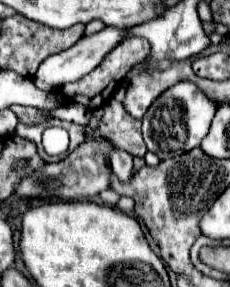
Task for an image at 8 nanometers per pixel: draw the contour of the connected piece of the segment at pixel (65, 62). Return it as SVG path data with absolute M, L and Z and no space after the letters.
M108 26L108 28L104 28L104 30L100 30L100 32L92 34L92 36L84 36L84 38L80 38L72 48L60 52L60 54L48 56L48 58L40 64L40 68L38 68L36 76L34 76L34 84L36 84L38 88L46 90L46 92L52 92L52 90L56 90L56 88L60 90L62 84L68 84L68 82L80 80L82 76L86 76L88 72L92 72L92 68L98 66L98 64L102 62L102 58L104 58L114 46L118 46L118 44L126 38L126 34L128 34L128 28Z

